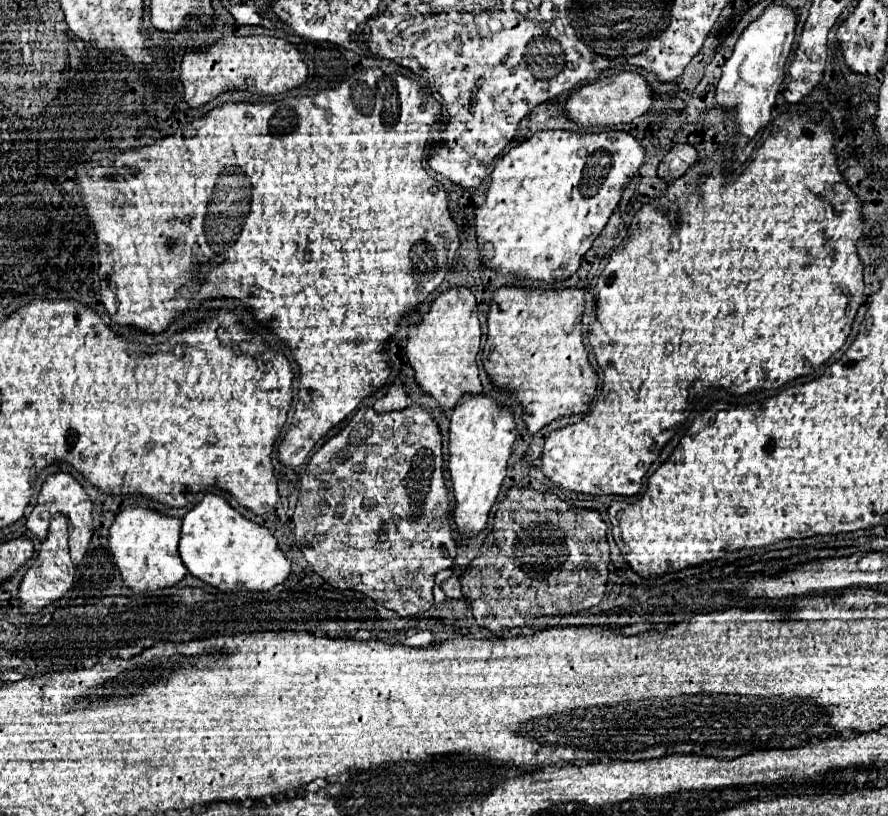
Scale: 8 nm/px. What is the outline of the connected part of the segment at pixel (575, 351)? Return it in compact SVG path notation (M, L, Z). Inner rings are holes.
M502 286L492 294L482 364L496 386L516 392L516 400L524 406L524 422L530 434L536 434L542 426L560 416L588 412L596 396L598 374L594 372L582 342L582 312L582 288L554 290L536 286Z

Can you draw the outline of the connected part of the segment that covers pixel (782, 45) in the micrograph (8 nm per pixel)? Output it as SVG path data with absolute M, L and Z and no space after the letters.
M772 2L764 12L762 16L758 16L738 38L736 46L734 46L734 52L732 56L728 58L728 62L724 64L722 68L722 78L716 86L716 100L722 108L732 108L736 110L736 116L734 116L734 122L738 124L738 132L740 132L740 138L738 138L738 144L744 146L746 140L752 140L768 122L770 122L770 116L772 116L772 106L776 102L776 96L780 92L780 86L784 82L784 64L790 56L790 50L792 50L792 42L794 42L794 28L796 28L796 12L788 6L782 6L782 4L776 4Z

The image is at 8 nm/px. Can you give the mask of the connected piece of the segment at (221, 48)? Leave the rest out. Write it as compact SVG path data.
M222 36L212 46L188 46L180 78L184 84L184 98L190 108L198 108L224 90L238 88L258 94L280 94L300 86L306 80L308 66L304 64L298 48L282 38L272 36Z

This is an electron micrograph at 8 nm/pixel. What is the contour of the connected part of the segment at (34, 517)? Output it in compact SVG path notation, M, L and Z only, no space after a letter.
M54 472L50 474L44 484L42 484L42 490L38 494L38 506L30 512L28 520L26 520L26 528L32 530L40 540L44 540L46 532L48 532L48 522L50 518L56 514L56 512L62 512L68 516L70 520L70 526L68 532L70 532L70 544L72 544L72 562L78 566L82 556L86 554L88 550L88 544L90 544L90 538L92 538L92 500L88 498L86 490L82 488L82 484L68 472Z

